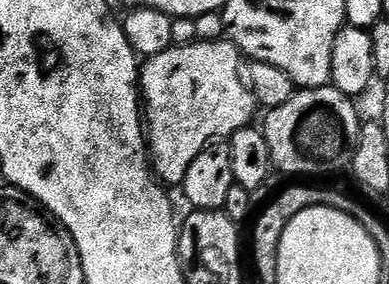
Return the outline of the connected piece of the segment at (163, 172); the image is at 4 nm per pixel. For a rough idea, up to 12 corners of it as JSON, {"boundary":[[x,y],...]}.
{"boundary":[[230,39],[142,61],[153,171],[248,127],[257,101]]}

